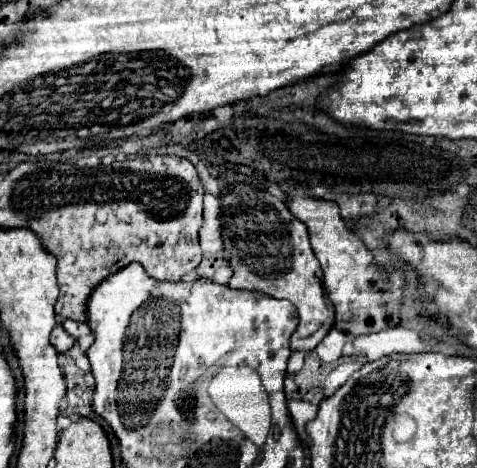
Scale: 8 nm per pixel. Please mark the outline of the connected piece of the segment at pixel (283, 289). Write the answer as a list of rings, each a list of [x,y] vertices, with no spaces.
[[[236,182],[228,188],[228,192],[220,194],[220,222],[222,222],[224,250],[230,254],[228,262],[234,272],[228,286],[234,290],[258,290],[274,298],[290,300],[300,314],[300,324],[296,332],[290,336],[290,348],[304,352],[314,350],[320,344],[320,340],[328,334],[328,328],[334,326],[334,308],[330,306],[330,300],[324,290],[322,270],[310,246],[308,228],[290,214],[284,200],[278,200],[268,190],[260,190],[244,182]]]

